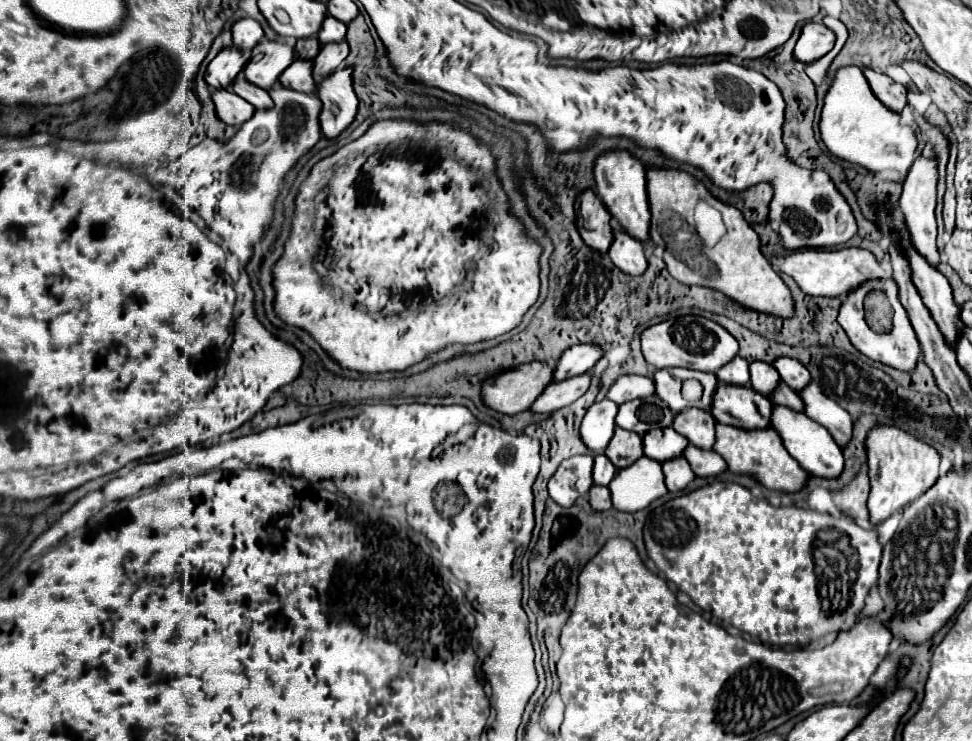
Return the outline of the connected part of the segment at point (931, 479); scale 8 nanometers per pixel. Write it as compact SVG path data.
M895 426L873 428L867 436L867 454L869 454L867 466L869 466L869 482L871 482L867 508L869 508L871 524L881 524L901 508L915 502L939 478L941 456L937 454L937 450Z

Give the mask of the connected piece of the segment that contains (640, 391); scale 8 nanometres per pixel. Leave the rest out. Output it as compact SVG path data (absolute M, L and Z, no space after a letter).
M621 376L609 390L607 398L623 404L635 398L643 398L643 396L651 396L655 394L655 382L647 376Z

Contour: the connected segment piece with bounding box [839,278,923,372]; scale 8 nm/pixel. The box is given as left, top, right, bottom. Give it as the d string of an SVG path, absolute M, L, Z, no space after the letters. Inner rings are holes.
M877 280L877 282L871 282L871 284L863 284L863 288L857 288L855 292L851 292L851 296L847 298L847 302L843 302L841 310L839 310L839 324L841 328L847 332L851 344L861 352L865 354L867 358L875 360L875 362L881 362L885 366L891 366L895 370L901 370L901 372L913 372L917 368L917 362L919 358L923 356L923 350L921 350L921 344L917 340L917 334L915 330L911 328L909 324L909 318L907 318L907 312L905 308L899 304L899 298L897 298L897 292L895 292L895 282L893 280ZM869 292L883 292L889 300L889 304L893 306L893 328L891 332L887 334L875 334L867 324L865 324L865 318L863 318L863 300Z

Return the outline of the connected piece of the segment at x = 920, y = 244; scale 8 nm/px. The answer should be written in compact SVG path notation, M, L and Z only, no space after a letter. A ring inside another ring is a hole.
M917 158L911 168L909 174L903 182L903 194L901 194L901 210L905 214L905 224L911 236L911 244L913 248L931 264L937 266L939 264L939 252L935 246L935 238L937 238L937 224L935 224L935 194L937 194L937 162L935 158Z

